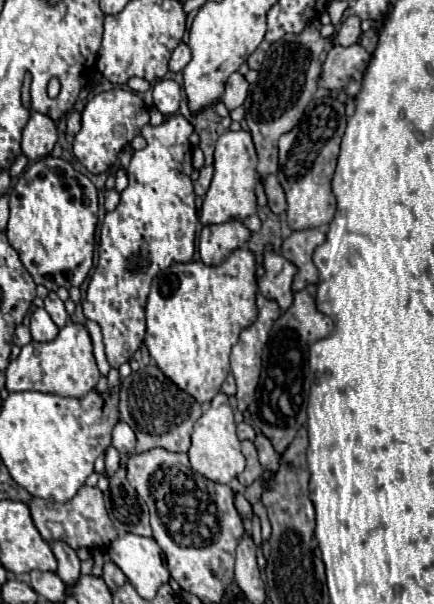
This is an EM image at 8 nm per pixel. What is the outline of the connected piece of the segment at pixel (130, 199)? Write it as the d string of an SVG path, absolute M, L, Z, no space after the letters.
M171 115L159 127L145 125L141 135L147 139L147 147L133 153L127 169L129 185L121 193L117 209L105 215L99 263L87 287L83 313L99 323L111 367L127 363L143 343L145 301L151 279L173 263L189 263L195 253L199 217L191 185L193 147L187 139L191 133L193 127L181 115Z

